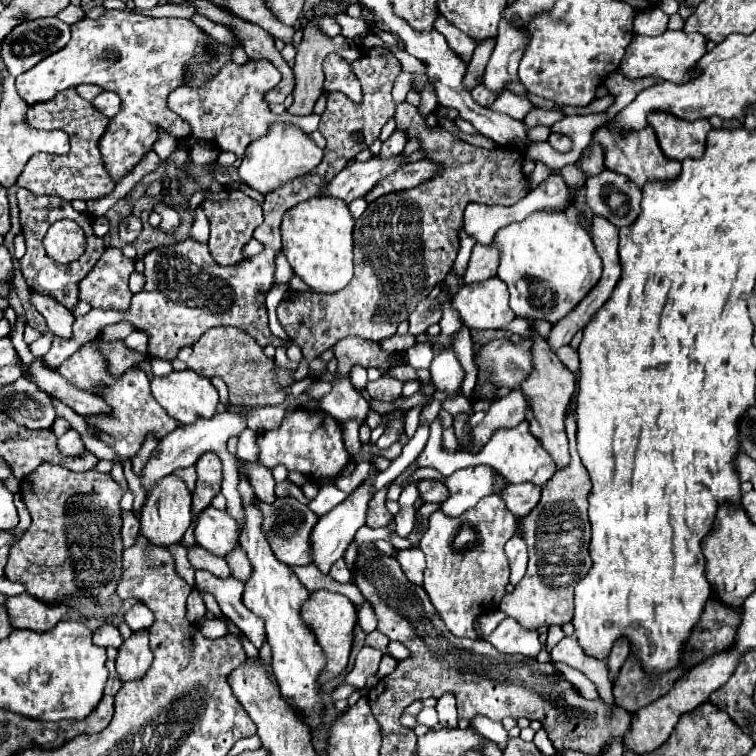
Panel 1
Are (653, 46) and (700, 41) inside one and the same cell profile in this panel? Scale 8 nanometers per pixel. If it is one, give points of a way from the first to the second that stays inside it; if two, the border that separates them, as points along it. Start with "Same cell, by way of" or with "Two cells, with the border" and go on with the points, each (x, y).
Same cell, by way of (657, 43), (687, 48)

